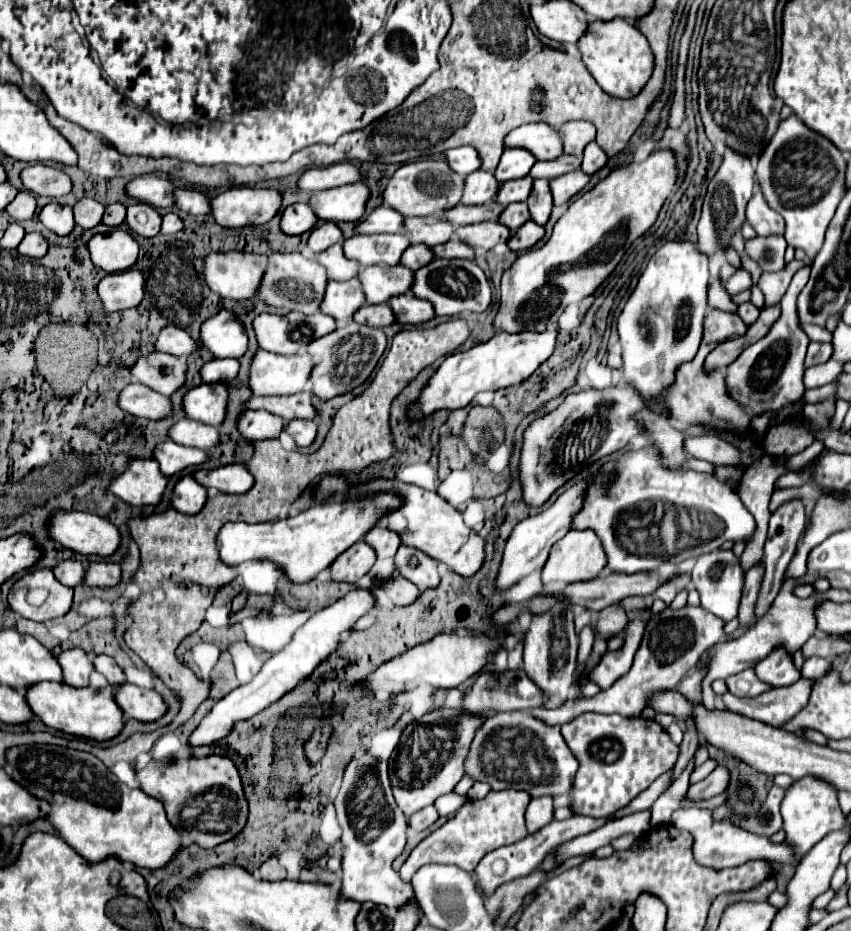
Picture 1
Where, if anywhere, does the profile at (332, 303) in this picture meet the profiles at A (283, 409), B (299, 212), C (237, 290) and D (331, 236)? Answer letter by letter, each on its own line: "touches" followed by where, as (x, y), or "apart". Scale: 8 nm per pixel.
A: apart
B: apart
C: apart
D: apart

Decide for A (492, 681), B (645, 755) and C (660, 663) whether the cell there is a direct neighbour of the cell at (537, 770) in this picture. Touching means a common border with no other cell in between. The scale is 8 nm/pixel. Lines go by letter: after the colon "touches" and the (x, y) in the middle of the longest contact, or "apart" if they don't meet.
A: touches (512, 710)
B: touches (572, 754)
C: touches (543, 720)

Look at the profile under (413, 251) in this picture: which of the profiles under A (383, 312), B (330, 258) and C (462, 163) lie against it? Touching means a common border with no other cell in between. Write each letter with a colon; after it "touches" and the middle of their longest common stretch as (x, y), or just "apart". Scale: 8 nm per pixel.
A: apart
B: apart
C: apart

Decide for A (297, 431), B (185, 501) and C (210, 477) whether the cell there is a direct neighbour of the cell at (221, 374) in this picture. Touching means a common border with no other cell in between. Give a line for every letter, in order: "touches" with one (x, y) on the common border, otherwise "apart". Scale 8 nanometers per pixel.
A: apart
B: apart
C: apart

